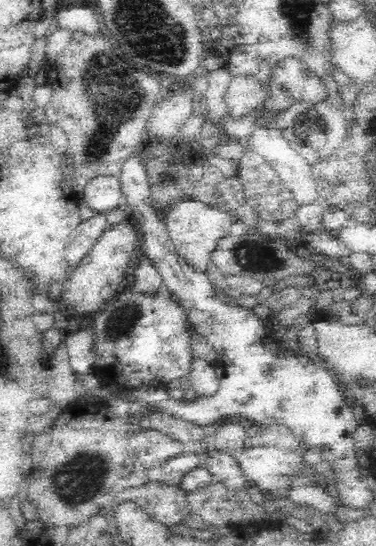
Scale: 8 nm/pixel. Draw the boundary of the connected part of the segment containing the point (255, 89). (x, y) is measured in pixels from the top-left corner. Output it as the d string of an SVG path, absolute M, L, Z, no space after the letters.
M236 76L225 92L224 105L230 119L242 121L265 102L263 88L253 76Z

